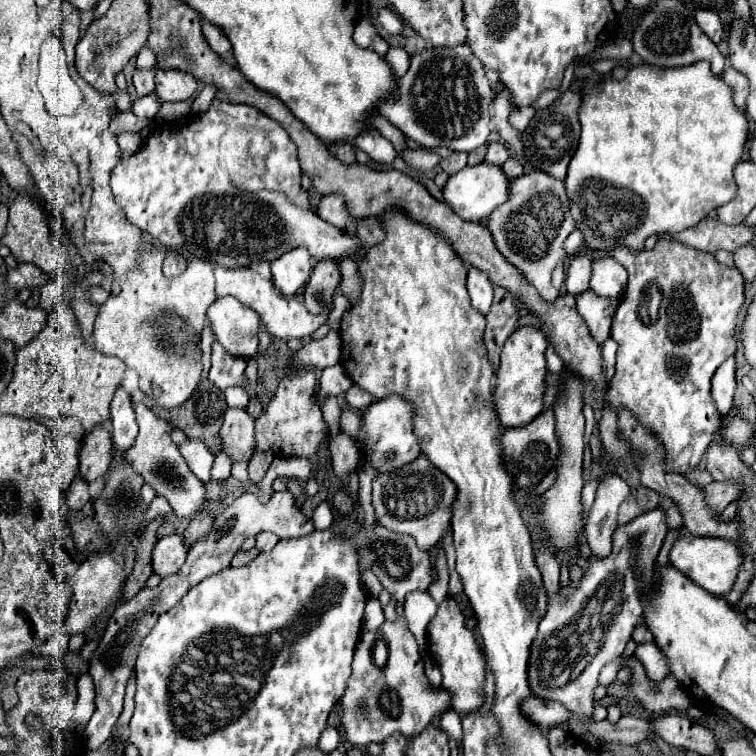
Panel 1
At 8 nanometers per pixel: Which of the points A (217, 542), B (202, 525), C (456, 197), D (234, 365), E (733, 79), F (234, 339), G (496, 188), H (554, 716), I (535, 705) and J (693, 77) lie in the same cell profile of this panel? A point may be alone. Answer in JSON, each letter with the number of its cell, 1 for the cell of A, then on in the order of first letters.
{"A":1,"B":2,"C":3,"D":4,"E":5,"F":6,"G":3,"H":7,"I":7,"J":8}

